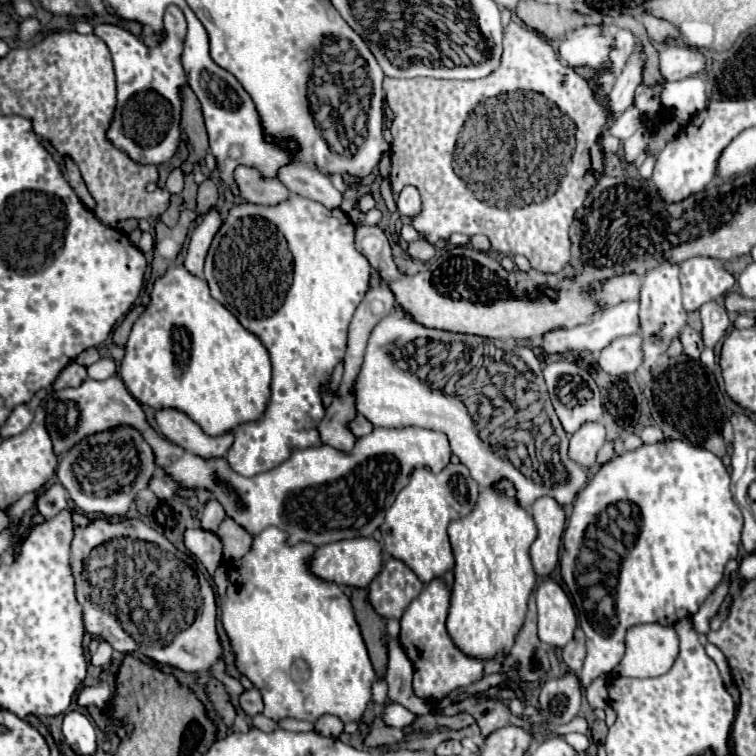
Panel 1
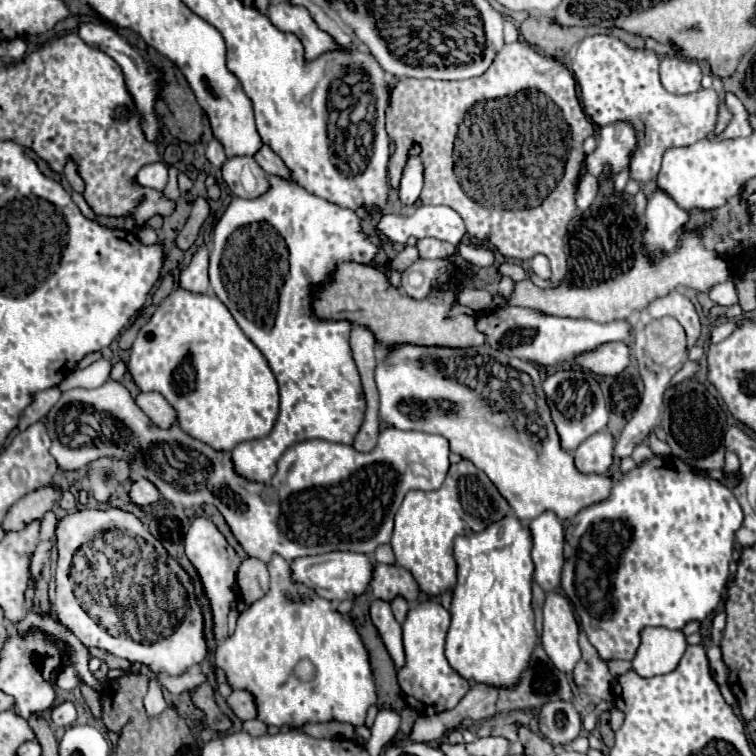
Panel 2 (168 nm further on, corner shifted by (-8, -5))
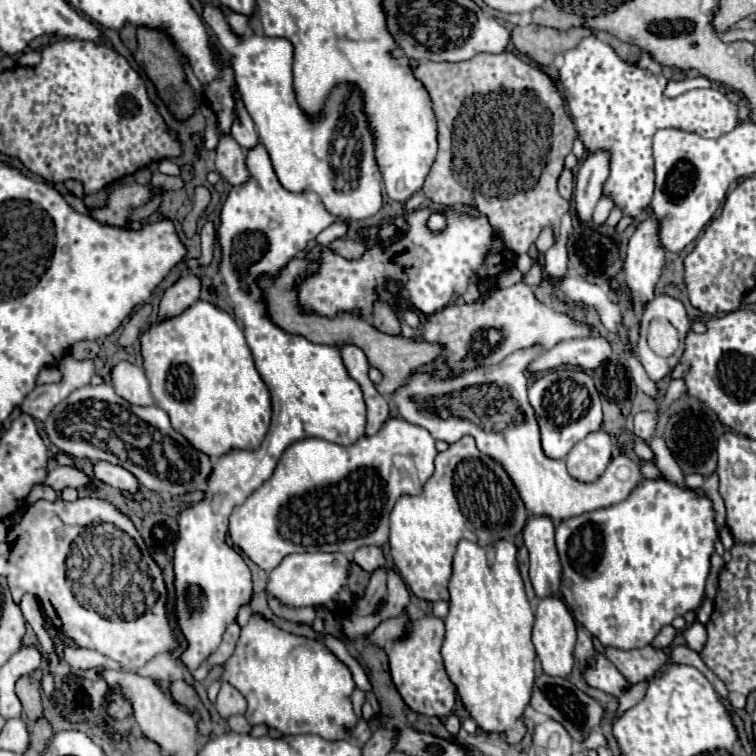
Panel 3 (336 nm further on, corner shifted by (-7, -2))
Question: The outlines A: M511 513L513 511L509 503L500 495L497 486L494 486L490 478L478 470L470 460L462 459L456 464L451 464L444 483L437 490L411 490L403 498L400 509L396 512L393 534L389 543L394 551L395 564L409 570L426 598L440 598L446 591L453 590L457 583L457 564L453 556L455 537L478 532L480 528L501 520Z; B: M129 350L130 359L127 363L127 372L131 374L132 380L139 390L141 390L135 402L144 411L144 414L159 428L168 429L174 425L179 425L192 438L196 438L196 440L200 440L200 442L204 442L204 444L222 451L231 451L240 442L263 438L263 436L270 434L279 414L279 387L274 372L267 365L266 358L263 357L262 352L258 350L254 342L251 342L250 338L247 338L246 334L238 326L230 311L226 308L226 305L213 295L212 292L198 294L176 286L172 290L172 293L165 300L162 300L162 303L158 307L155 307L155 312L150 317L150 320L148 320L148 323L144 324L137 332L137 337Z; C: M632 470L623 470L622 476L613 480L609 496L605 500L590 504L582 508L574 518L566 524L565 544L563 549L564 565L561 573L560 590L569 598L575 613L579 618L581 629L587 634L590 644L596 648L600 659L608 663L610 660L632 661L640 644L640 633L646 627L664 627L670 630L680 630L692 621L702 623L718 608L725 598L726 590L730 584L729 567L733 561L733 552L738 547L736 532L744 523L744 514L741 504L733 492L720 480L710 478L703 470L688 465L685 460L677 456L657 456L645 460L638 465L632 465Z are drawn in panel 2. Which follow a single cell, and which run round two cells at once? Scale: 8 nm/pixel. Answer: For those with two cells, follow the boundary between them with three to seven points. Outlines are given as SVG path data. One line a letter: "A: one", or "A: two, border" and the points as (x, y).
A: one
B: two, border (141, 392), (157, 391), (175, 411), (178, 424)
C: one

